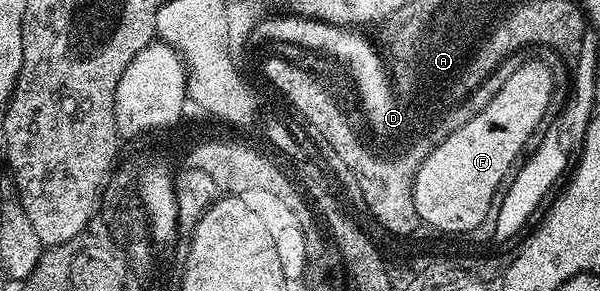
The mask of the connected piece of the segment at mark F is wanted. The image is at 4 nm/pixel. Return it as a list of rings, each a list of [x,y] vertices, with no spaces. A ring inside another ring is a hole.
[[[524,62],[478,117],[446,136],[426,157],[412,185],[412,197],[425,218],[432,219],[435,227],[449,227],[453,233],[471,233],[486,217],[499,182],[517,166],[516,158],[525,154],[524,146],[532,134],[541,130],[551,103],[551,69],[544,63]]]

